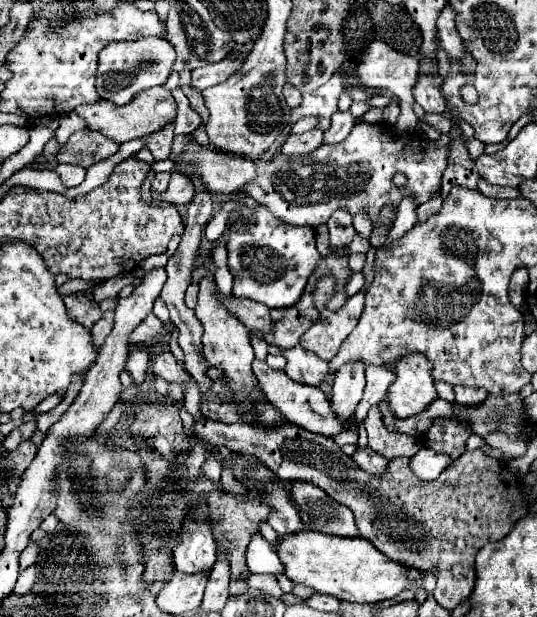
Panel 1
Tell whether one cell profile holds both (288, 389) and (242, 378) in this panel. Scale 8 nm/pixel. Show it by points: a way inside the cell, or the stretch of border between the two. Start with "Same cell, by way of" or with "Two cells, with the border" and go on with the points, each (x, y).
Two cells, with the border (255, 359), (251, 367), (260, 390), (265, 394), (265, 399), (272, 406), (276, 407), (281, 417), (285, 418), (285, 421)

